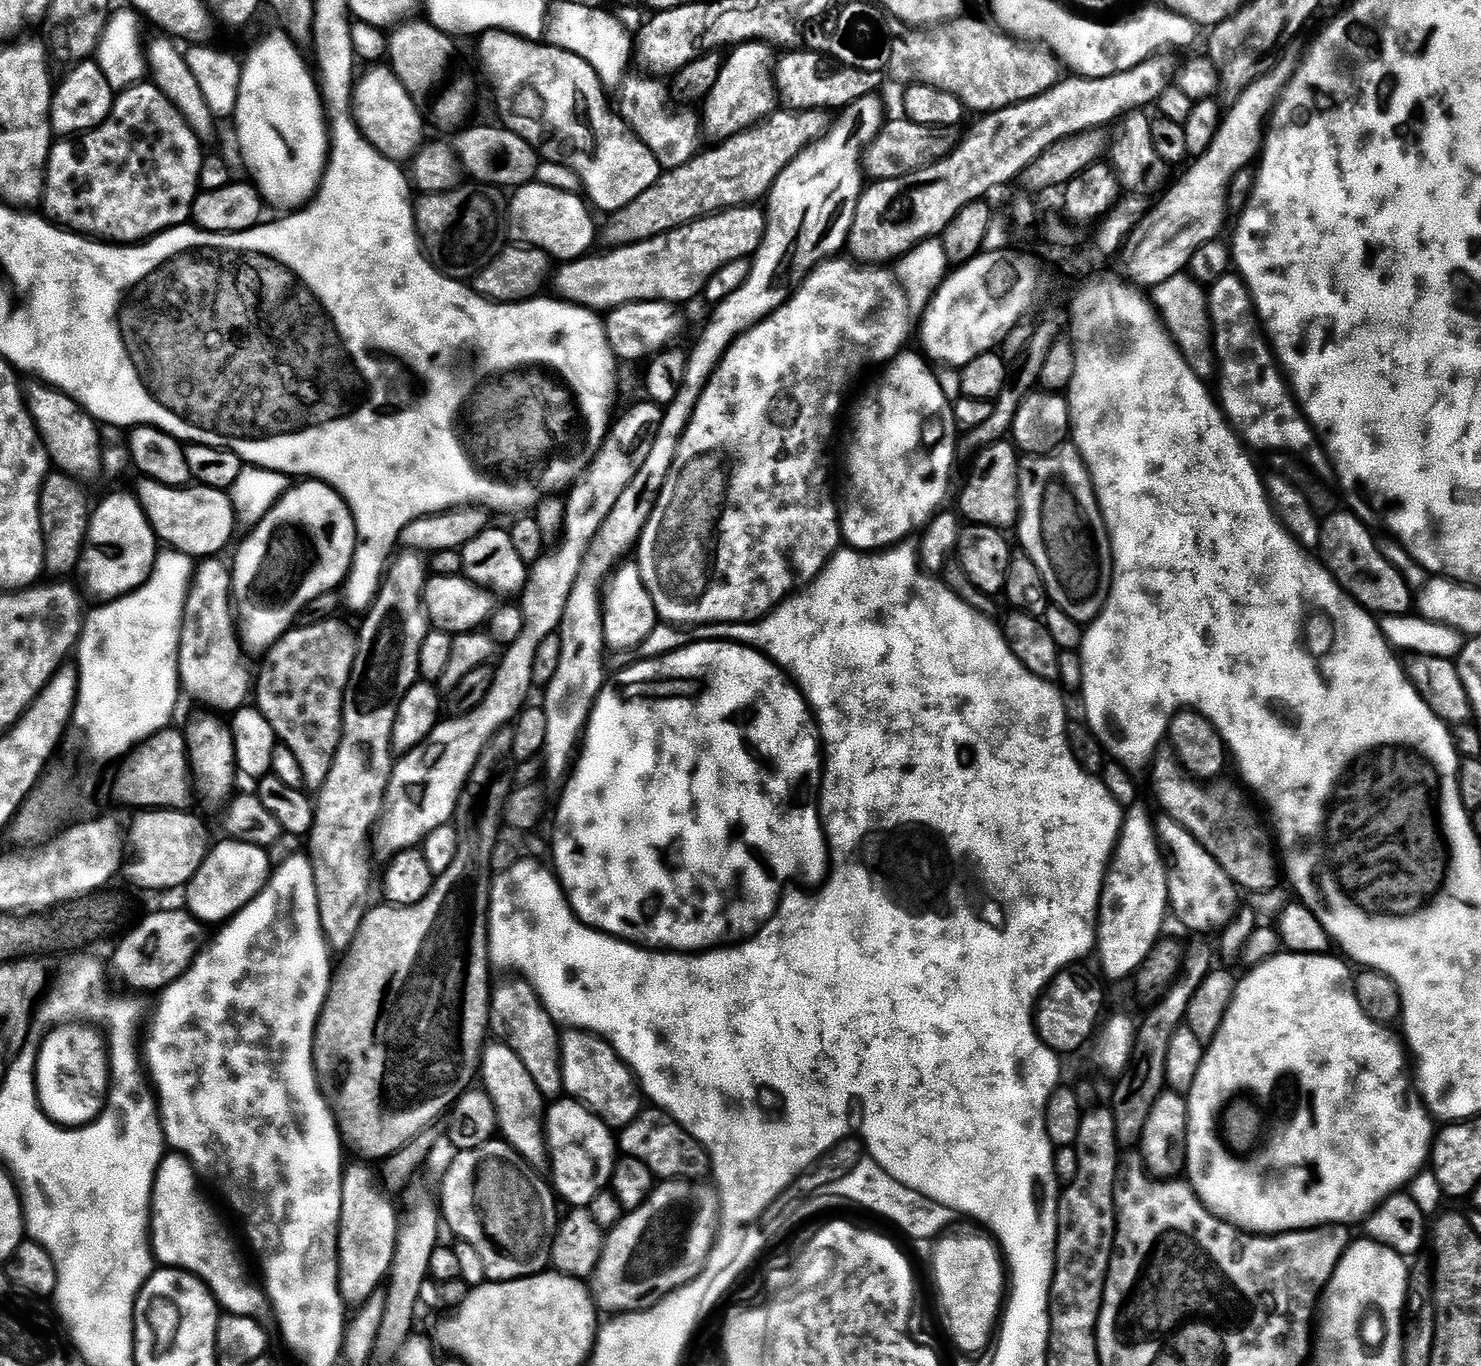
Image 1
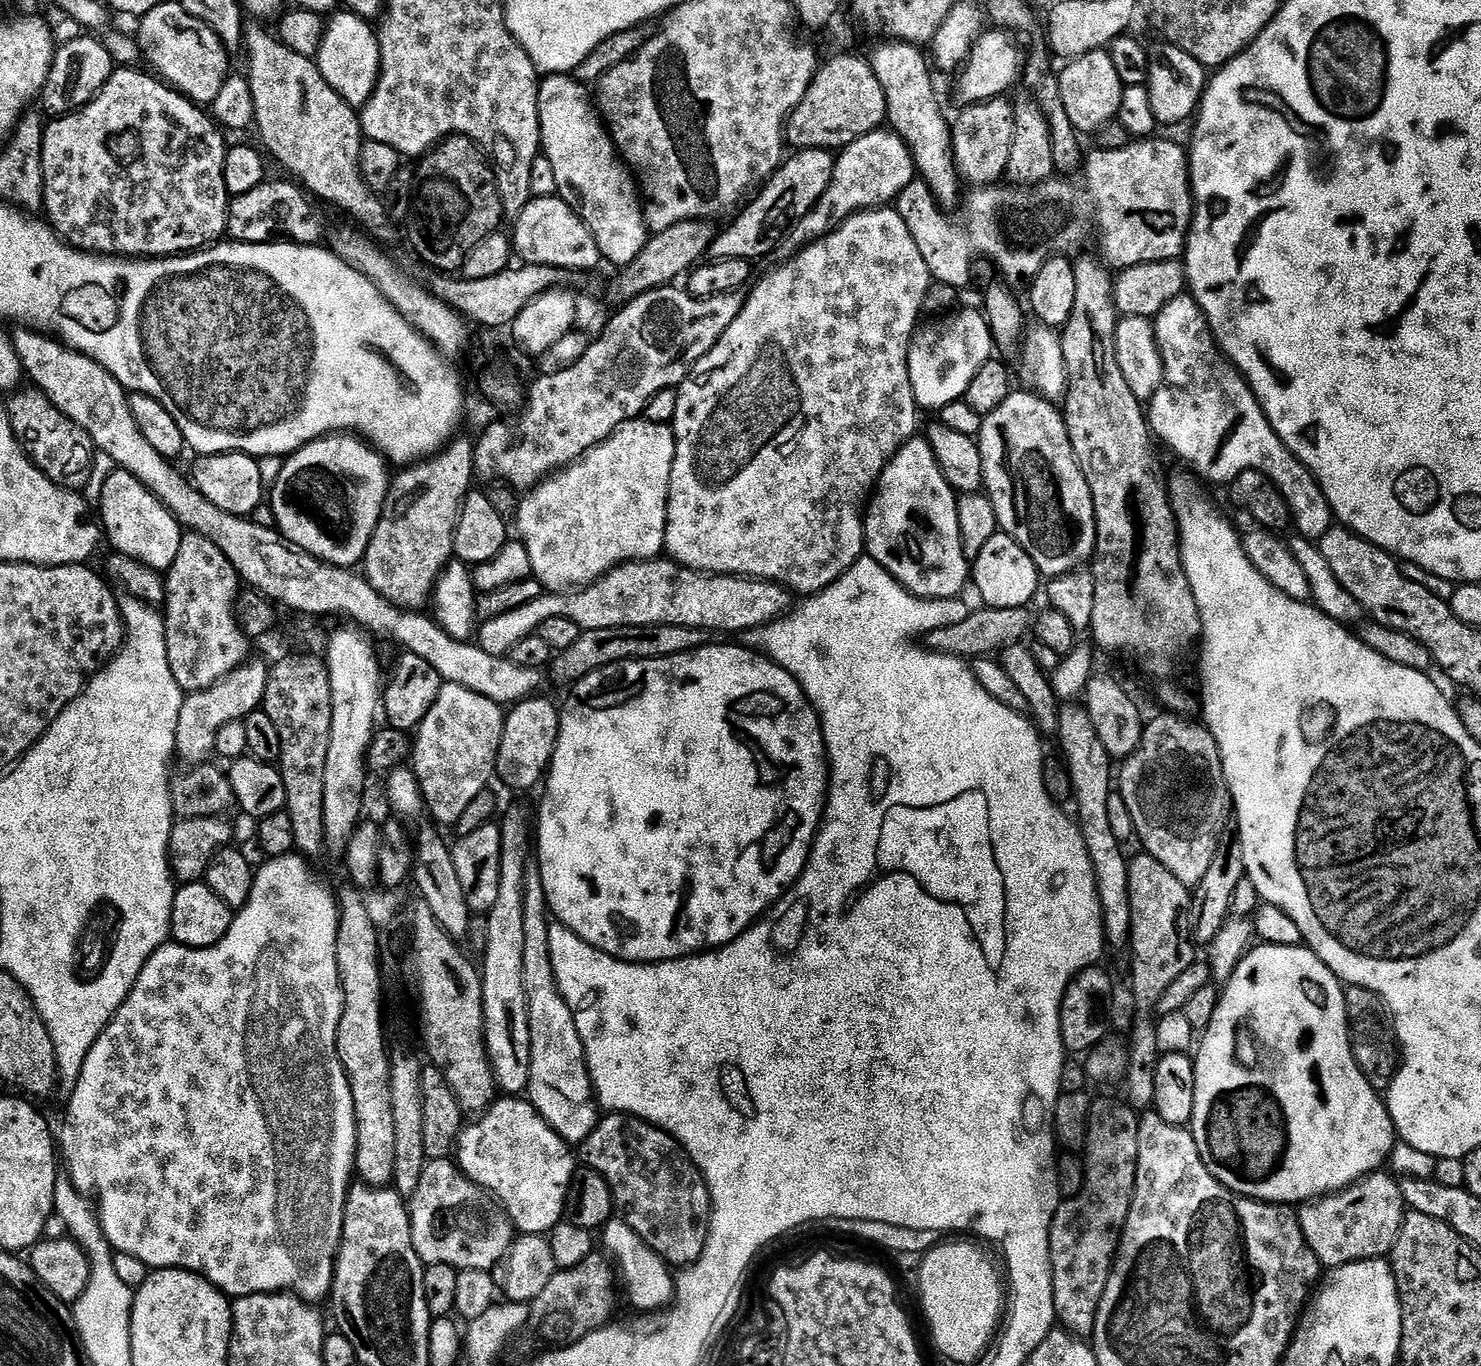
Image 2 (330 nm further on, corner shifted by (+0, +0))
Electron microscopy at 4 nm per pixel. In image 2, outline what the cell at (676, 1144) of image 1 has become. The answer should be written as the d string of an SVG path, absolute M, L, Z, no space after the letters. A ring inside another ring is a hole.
M608 1114L584 1139L583 1163L602 1174L622 1219L669 1265L696 1263L708 1237L712 1195L699 1168L669 1132L627 1114Z

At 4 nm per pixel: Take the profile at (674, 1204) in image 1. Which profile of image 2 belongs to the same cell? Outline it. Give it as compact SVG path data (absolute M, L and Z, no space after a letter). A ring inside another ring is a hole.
M593 1254L578 1262L578 1266L561 1268L550 1278L542 1294L538 1294L536 1300L531 1302L531 1327L536 1327L537 1334L548 1343L548 1346L577 1344L582 1338L586 1338L591 1332L597 1332L611 1321L608 1319L616 1308L616 1288L618 1292L618 1276L614 1271L613 1261L607 1255Z

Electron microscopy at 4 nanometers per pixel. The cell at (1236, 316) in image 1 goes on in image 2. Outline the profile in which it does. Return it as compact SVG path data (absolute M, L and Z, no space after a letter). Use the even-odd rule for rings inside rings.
M1181 294L1154 317L1154 327L1156 345L1164 363L1163 386L1152 397L1150 401L1152 412L1150 408L1146 416L1155 439L1157 436L1178 459L1185 460L1193 468L1189 469L1201 481L1209 485L1210 483L1231 485L1232 480L1246 470L1266 474L1276 483L1278 491L1284 495L1284 501L1292 511L1294 528L1297 528L1306 539L1312 542L1319 541L1334 524L1328 499L1310 469L1281 442L1278 433L1272 429L1260 399L1252 393L1252 387L1248 385L1244 375L1220 351L1220 345L1217 344L1212 328L1204 317L1204 311L1197 306L1191 295Z

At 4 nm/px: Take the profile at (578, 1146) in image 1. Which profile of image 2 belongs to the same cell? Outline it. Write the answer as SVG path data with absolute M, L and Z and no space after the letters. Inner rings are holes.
M508 1096L497 1099L487 1112L472 1125L470 1123L460 1133L454 1149L454 1160L461 1172L469 1176L479 1188L491 1194L501 1208L508 1213L512 1227L517 1233L526 1236L544 1236L561 1223L566 1216L568 1187L578 1171L578 1160L572 1157L573 1149L563 1140L551 1125L540 1116L540 1112L527 1099L515 1100Z

